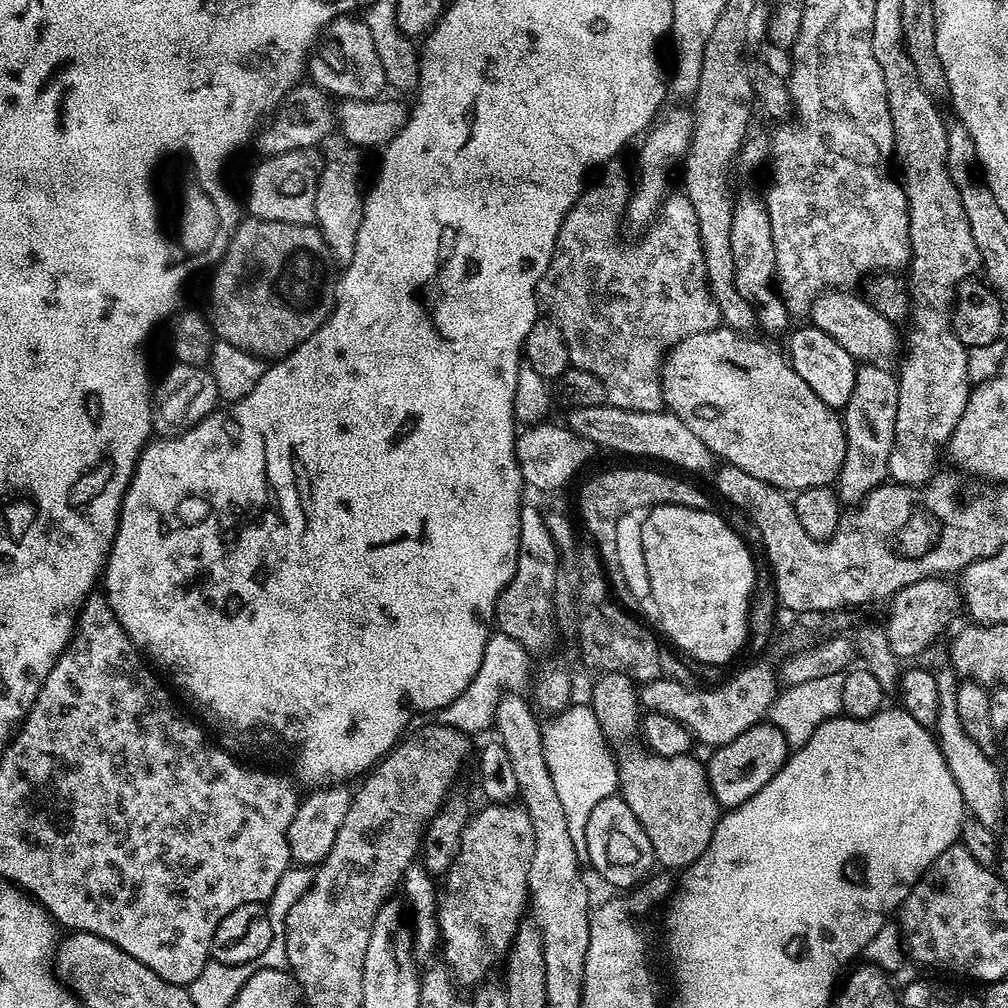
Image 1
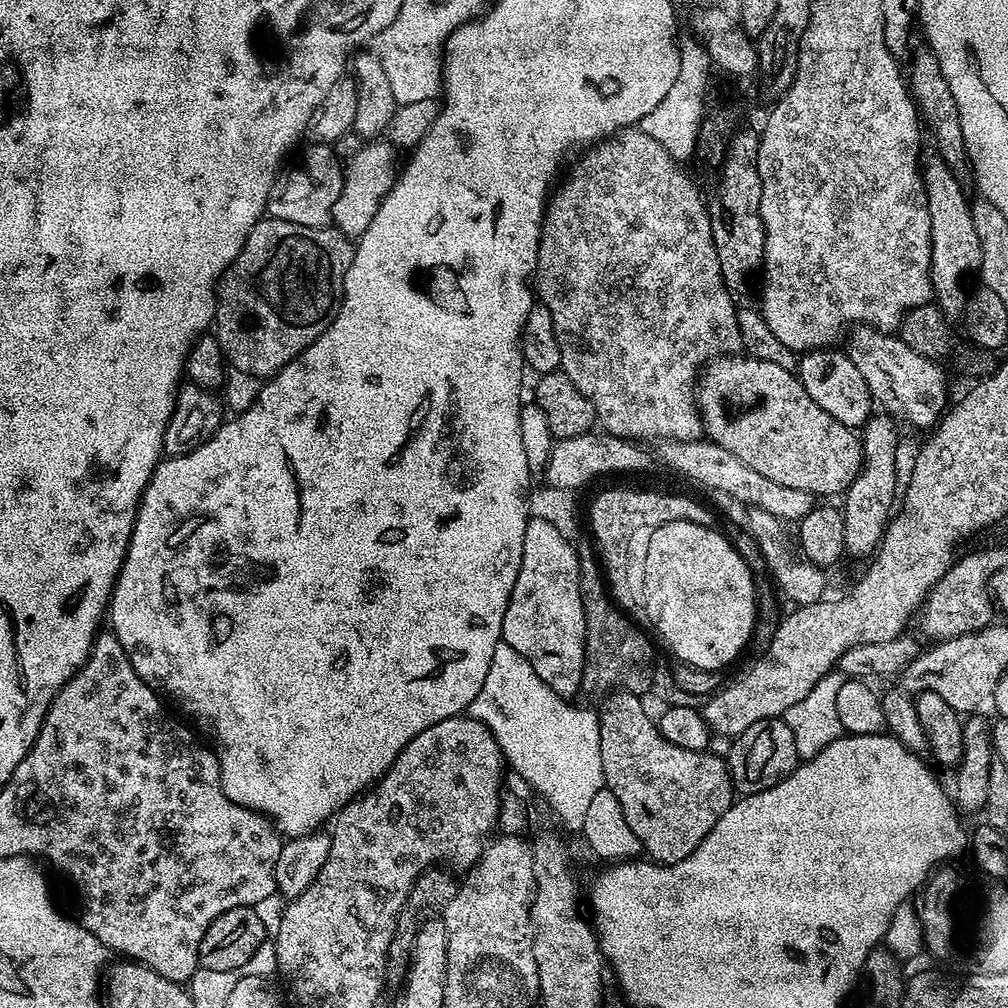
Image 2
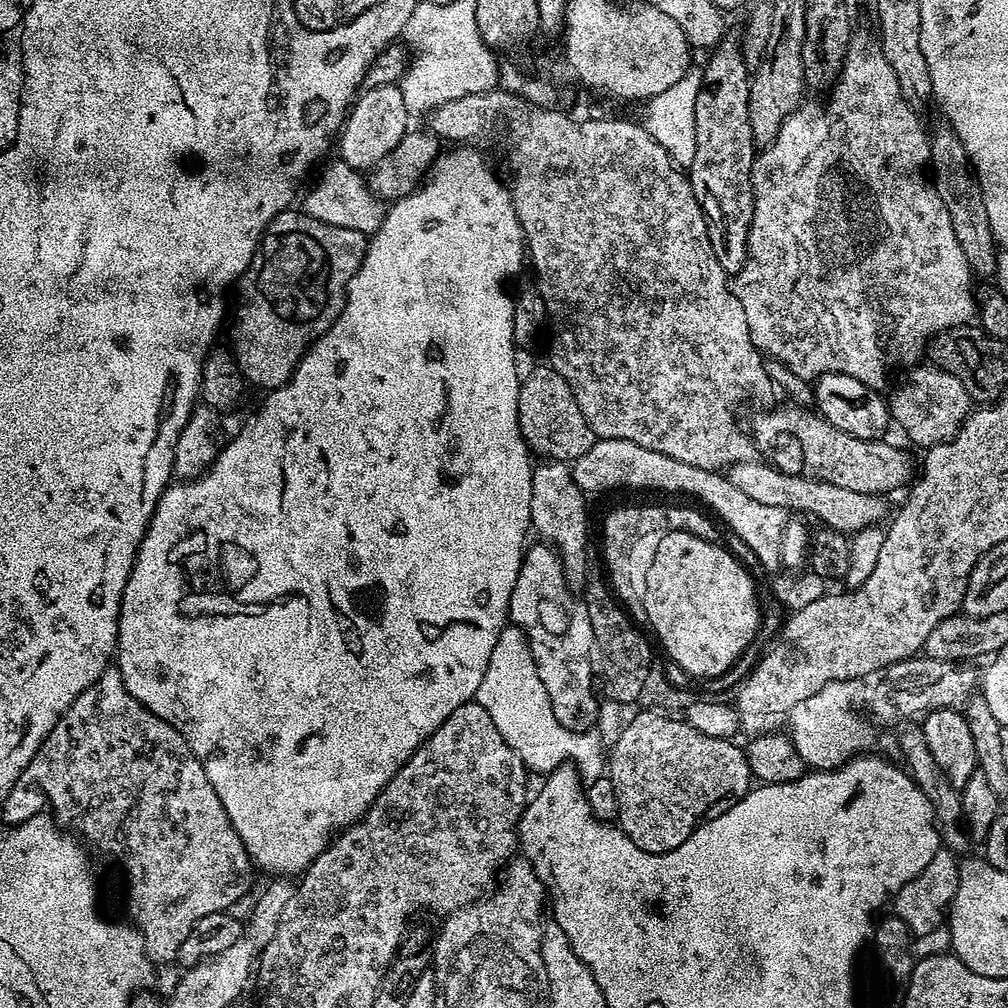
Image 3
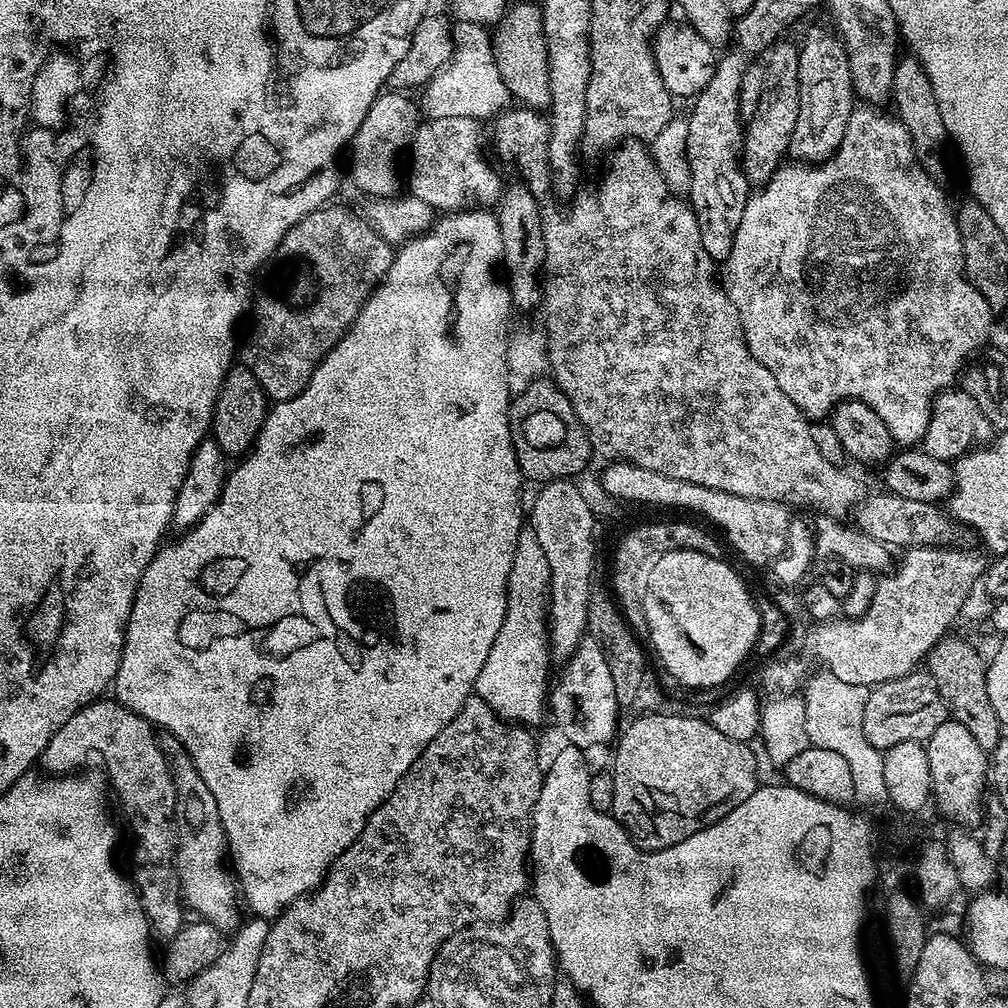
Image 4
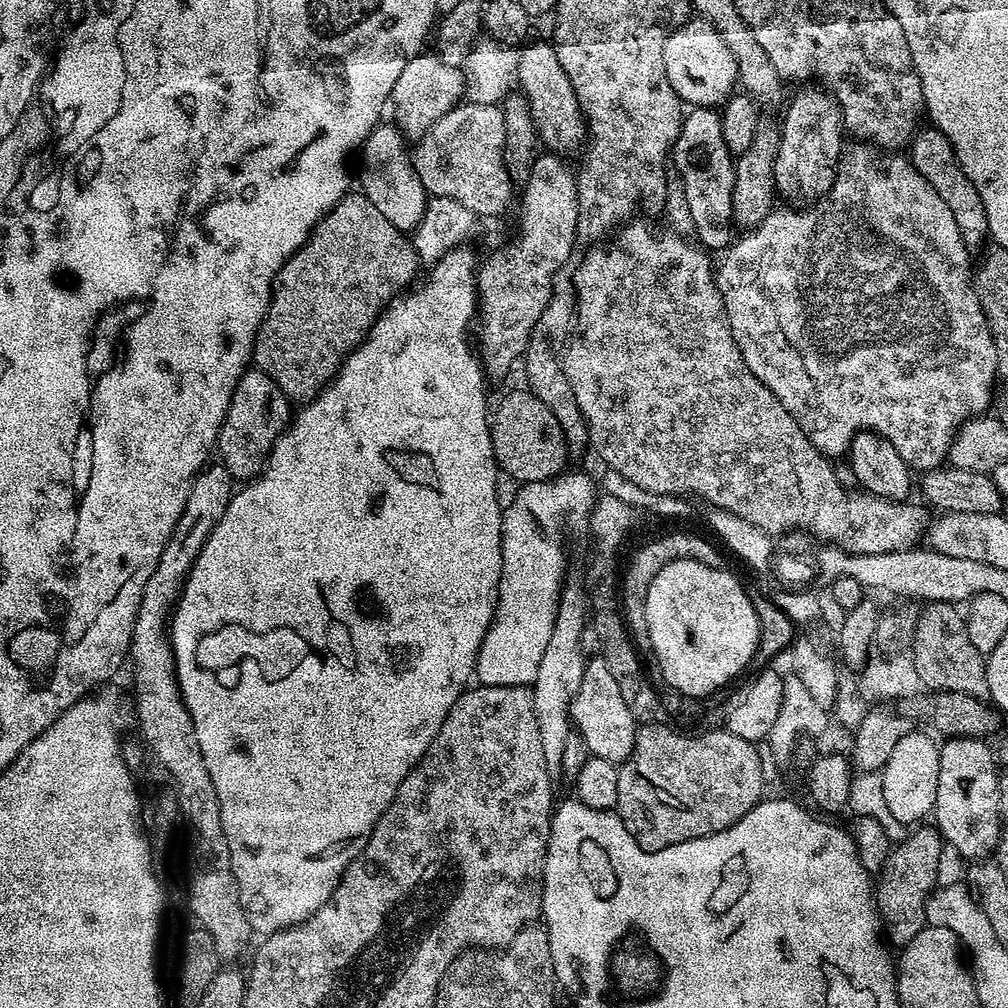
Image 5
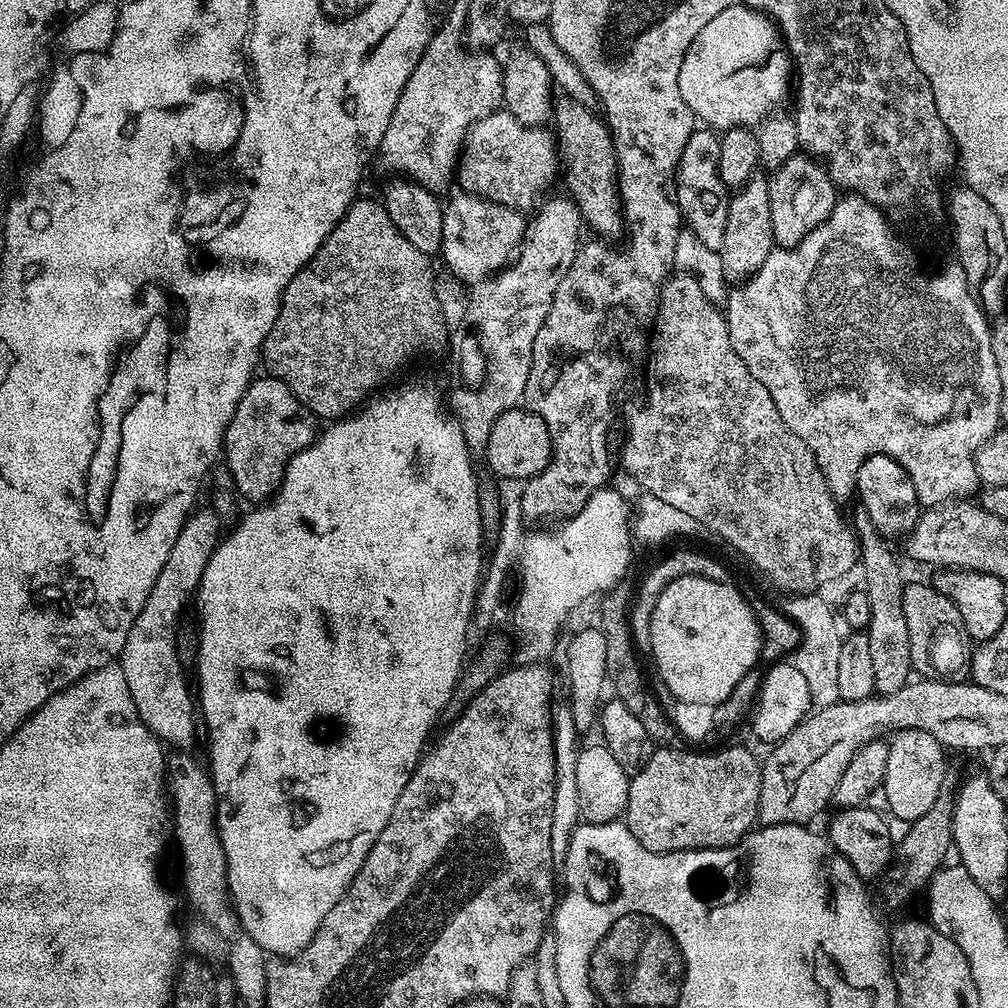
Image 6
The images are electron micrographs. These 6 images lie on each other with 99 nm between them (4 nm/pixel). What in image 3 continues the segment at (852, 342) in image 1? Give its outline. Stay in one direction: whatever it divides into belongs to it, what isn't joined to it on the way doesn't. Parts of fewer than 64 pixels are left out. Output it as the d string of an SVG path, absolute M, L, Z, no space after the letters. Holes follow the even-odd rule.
M935 366L911 369L905 384L900 384L890 395L890 416L904 427L904 432L916 444L921 444L921 449L927 450L934 444L941 444L952 439L964 426L974 408L971 394L946 370Z

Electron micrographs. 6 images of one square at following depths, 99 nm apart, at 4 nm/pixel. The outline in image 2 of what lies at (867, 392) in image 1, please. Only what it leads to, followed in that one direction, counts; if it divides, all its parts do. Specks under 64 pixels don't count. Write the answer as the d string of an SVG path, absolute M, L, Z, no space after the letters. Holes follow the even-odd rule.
M873 414L868 417L862 429L860 448L864 451L864 461L859 474L850 482L850 486L842 494L842 511L844 513L844 525L846 526L845 553L851 556L871 557L880 547L880 540L888 529L888 521L893 515L892 503L897 503L898 488L896 492L896 424L897 421L887 414Z

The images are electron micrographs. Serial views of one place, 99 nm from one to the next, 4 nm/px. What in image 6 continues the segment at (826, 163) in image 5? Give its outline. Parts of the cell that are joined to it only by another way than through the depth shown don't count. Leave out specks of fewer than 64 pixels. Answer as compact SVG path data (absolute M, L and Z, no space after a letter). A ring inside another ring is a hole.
M795 154L771 173L770 222L772 238L779 247L795 248L806 234L810 234L822 222L830 218L838 199L838 189L828 177L828 169L821 161L807 155Z

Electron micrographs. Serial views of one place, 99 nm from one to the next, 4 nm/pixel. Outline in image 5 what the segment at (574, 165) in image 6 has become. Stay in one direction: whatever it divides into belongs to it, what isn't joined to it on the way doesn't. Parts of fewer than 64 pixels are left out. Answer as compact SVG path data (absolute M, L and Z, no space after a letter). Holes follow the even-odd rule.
M525 43L515 57L516 84L519 91L528 99L539 143L543 147L545 144L548 147L545 149L549 153L568 158L571 152L579 153L585 147L584 112L574 94L574 86L570 86L570 78L566 70L562 70L562 62L558 62L555 47L551 43L532 43Z

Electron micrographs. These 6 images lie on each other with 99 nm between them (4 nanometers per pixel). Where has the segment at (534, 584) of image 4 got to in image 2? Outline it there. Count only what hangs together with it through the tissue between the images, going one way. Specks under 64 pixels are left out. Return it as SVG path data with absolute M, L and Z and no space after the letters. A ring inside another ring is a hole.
M503 642L494 650L490 674L486 674L486 682L482 682L470 714L492 731L507 767L516 768L526 783L537 788L556 807L557 818L570 831L579 833L594 794L605 787L599 715L575 708L572 702L550 690L534 674L530 662Z

